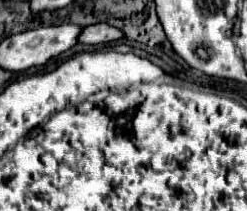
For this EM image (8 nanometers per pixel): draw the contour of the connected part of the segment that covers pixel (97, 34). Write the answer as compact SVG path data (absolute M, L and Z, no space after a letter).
M95 23L89 27L83 27L79 43L89 43L89 45L97 45L97 43L111 43L115 39L121 39L123 33L107 23Z

